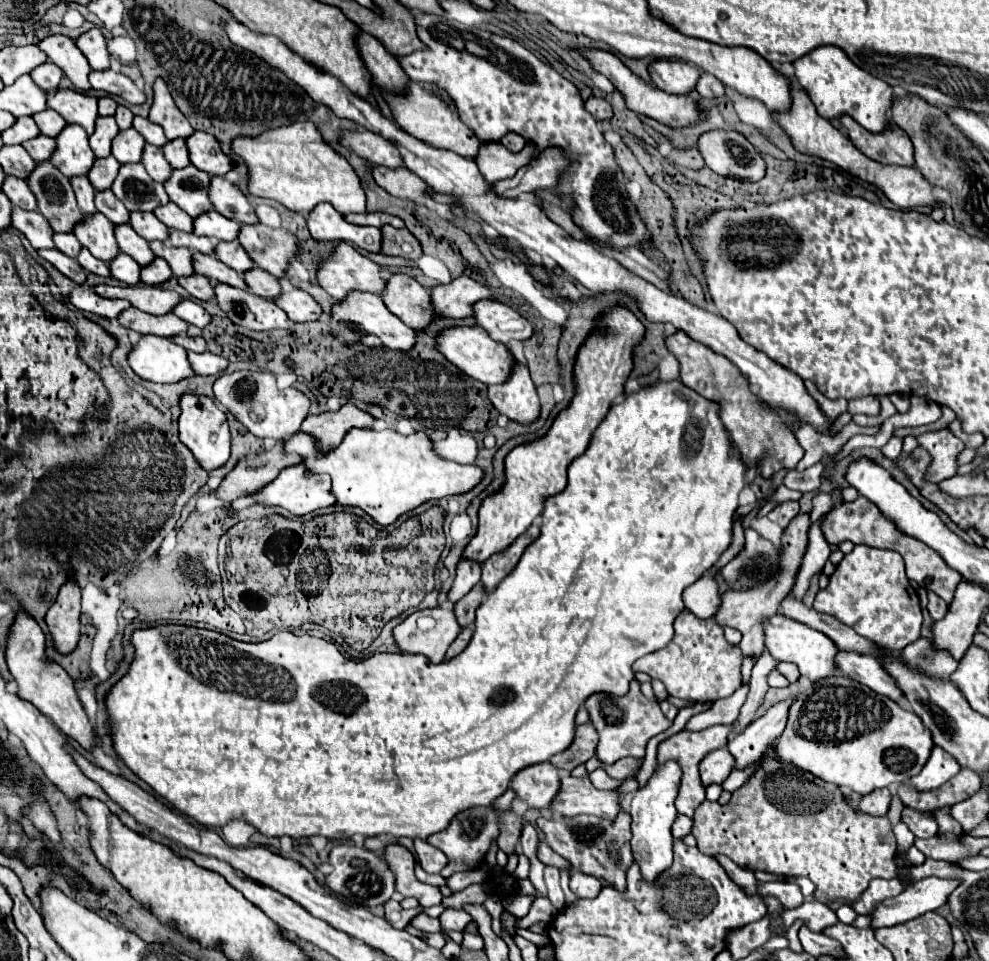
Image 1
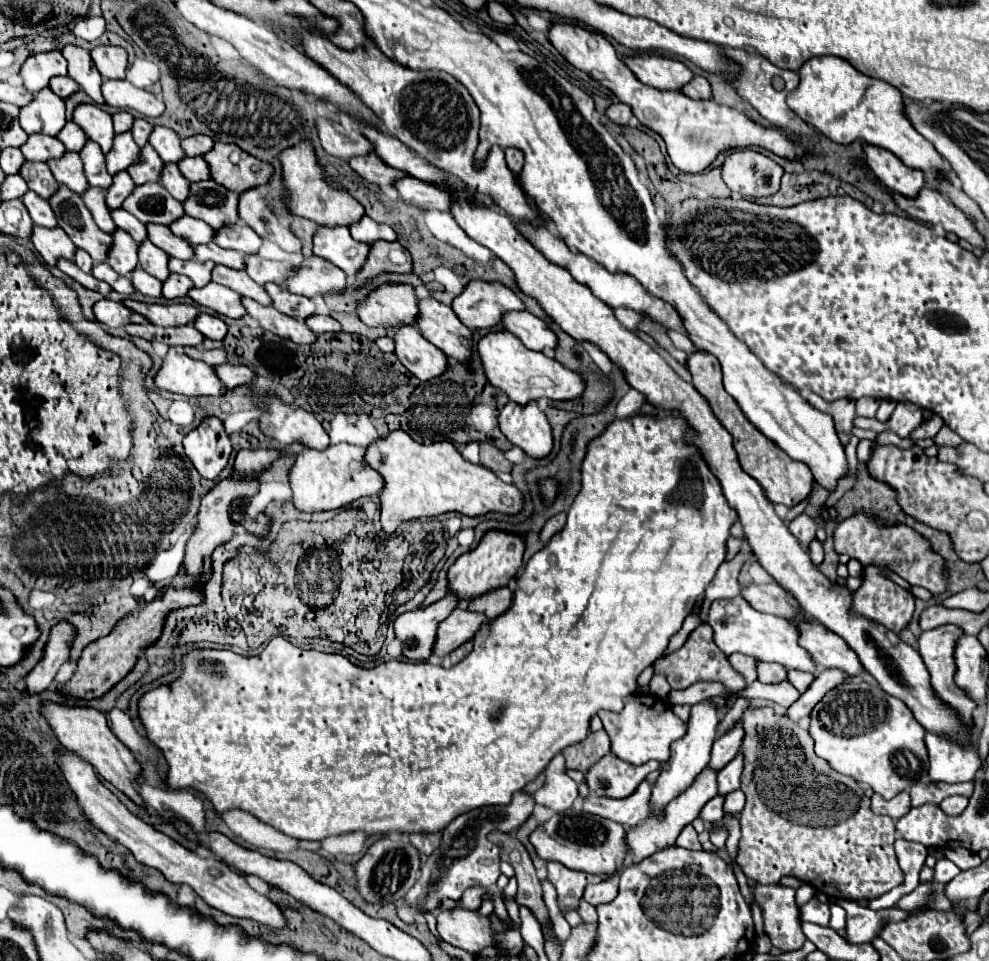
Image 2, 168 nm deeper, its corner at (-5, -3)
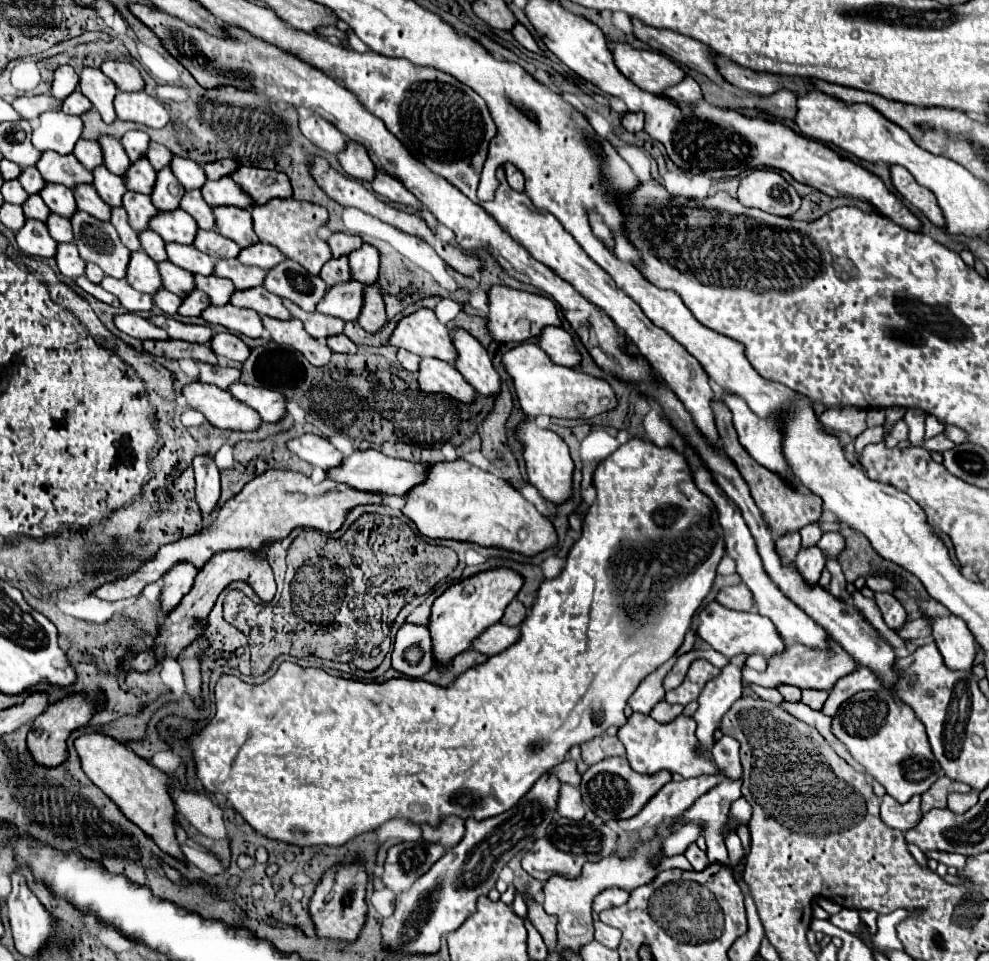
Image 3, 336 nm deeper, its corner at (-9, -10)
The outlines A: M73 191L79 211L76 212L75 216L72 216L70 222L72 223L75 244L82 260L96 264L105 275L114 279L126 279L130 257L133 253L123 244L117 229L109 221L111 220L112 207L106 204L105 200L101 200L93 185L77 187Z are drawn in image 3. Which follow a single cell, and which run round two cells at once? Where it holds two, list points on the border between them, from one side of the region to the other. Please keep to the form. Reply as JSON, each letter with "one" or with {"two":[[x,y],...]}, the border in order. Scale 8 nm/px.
{"A":{"two":[[79,211],[86,211],[97,219],[108,221]]}}

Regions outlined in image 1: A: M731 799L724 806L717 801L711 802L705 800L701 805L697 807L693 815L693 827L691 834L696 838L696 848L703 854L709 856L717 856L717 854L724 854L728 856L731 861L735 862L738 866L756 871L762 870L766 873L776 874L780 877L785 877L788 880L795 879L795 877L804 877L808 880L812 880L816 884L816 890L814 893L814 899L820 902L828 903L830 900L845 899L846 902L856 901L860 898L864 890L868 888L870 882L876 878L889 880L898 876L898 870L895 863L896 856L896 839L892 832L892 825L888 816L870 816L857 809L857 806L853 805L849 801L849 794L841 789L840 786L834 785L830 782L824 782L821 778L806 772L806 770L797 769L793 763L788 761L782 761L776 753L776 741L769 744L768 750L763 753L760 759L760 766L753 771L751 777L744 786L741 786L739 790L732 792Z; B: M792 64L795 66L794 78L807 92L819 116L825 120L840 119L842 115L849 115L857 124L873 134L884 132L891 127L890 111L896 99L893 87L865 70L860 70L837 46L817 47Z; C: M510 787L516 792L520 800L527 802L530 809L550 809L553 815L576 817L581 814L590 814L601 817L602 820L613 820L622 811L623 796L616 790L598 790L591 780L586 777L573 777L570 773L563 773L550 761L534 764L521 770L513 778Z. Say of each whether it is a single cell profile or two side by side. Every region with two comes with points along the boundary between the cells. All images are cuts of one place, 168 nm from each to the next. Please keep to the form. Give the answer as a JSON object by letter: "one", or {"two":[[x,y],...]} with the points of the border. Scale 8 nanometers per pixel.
{"A":"one","B":"one","C":{"two":[[561,773],[559,788],[555,797],[549,803],[550,808]]}}

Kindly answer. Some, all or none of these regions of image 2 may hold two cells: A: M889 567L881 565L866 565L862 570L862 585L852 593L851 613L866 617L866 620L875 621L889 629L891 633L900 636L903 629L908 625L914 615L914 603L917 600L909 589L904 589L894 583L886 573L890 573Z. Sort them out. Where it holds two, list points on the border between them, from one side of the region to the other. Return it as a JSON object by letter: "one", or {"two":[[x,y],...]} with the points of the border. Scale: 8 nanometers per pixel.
{"A":"one"}

